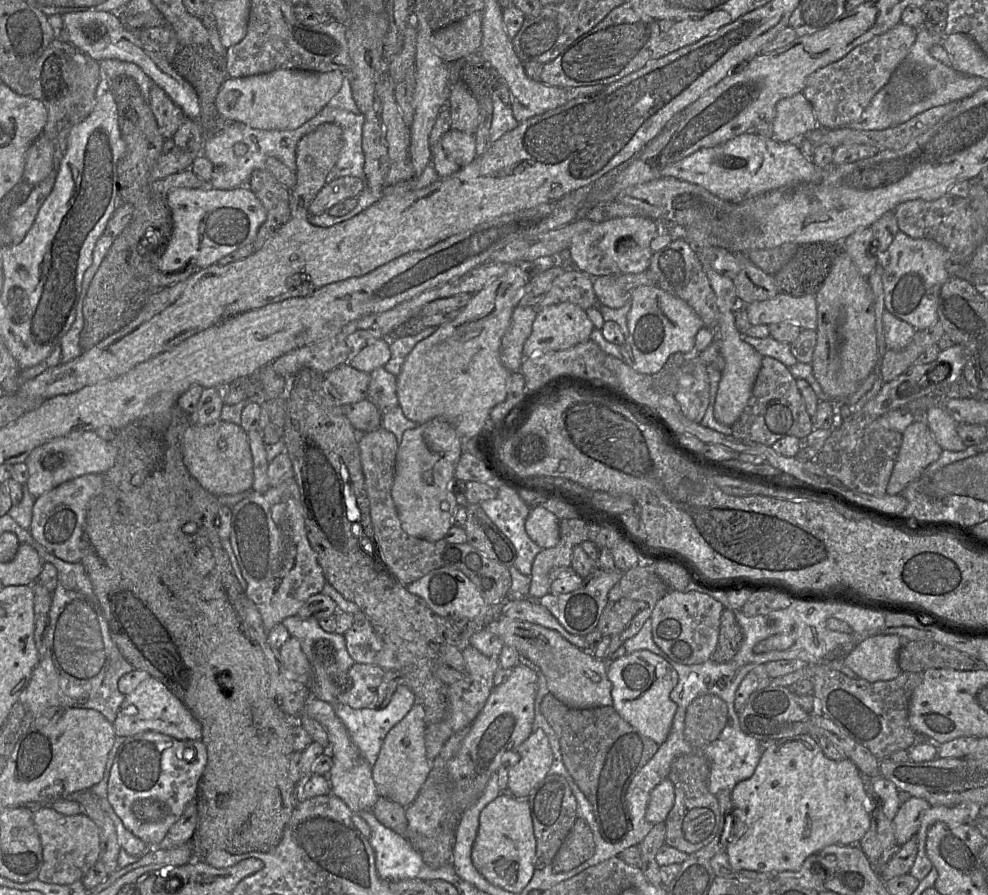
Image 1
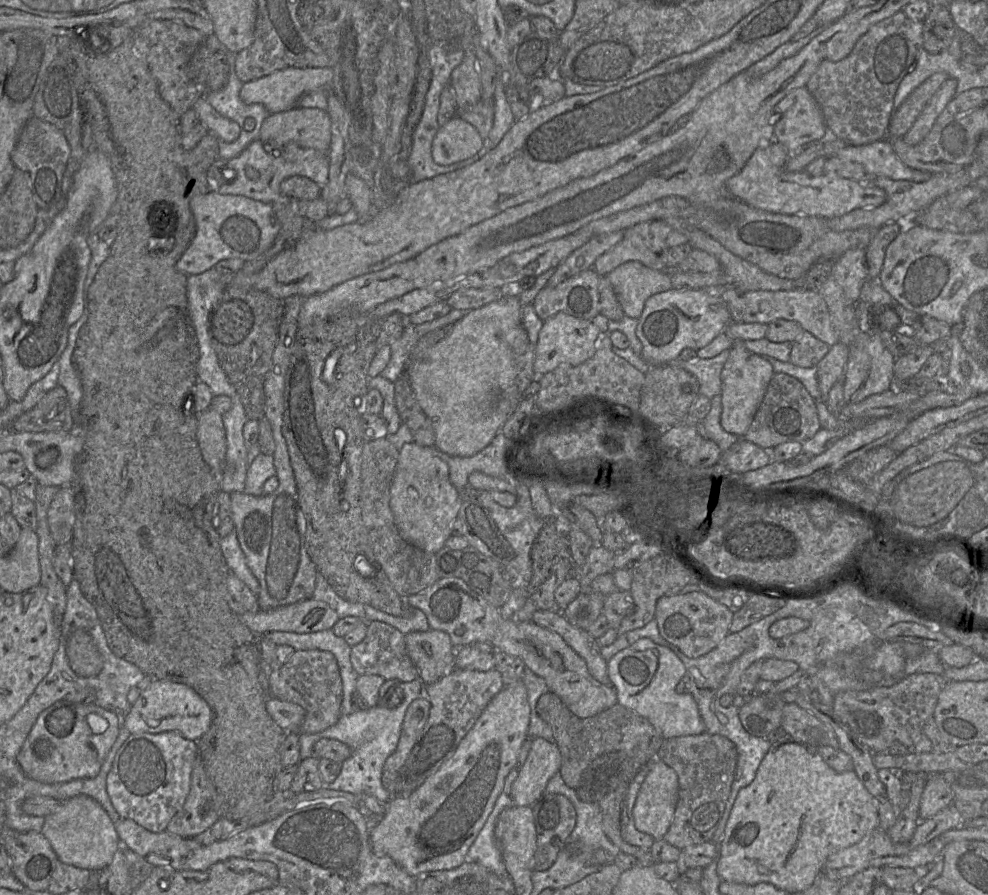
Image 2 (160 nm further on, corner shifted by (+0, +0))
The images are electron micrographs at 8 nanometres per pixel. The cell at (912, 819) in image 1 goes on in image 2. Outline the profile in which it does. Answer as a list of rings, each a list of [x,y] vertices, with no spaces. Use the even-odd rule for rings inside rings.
[[[931,774],[922,792],[919,820],[927,820],[952,804],[953,792],[941,774]]]

